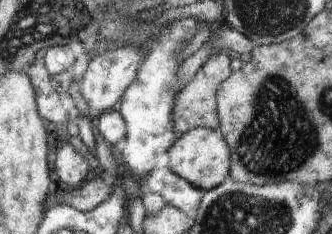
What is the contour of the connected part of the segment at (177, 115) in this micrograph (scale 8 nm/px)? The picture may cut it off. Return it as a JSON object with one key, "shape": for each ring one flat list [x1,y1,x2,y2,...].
{"shape":[[222,51,211,55,200,69,192,73,192,80,178,90,172,108,172,125,177,136,199,127,218,128,220,120,216,109,216,92,218,86,232,73,230,61,229,57]]}

